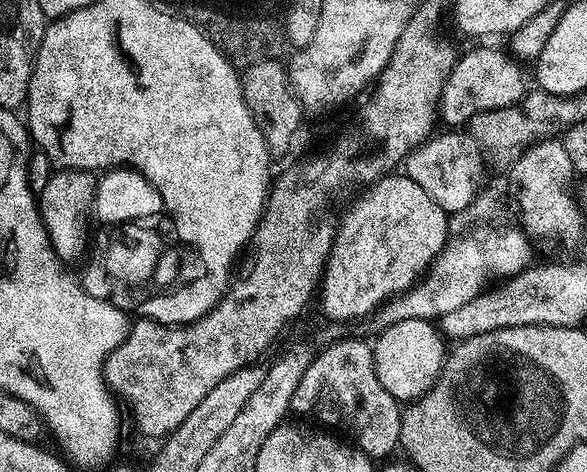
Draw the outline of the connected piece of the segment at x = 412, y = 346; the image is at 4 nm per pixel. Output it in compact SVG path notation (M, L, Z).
M429 319L398 320L398 324L384 326L372 346L374 366L382 388L401 404L411 404L427 394L440 378L446 361L446 339Z

